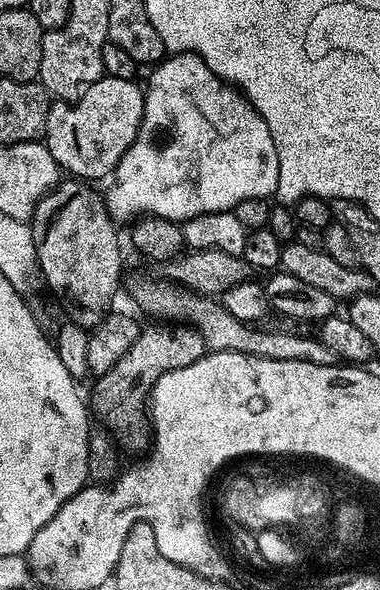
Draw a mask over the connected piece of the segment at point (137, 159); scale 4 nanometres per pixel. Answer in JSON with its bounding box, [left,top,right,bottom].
[103,53,279,221]

